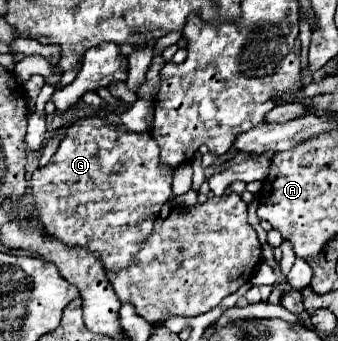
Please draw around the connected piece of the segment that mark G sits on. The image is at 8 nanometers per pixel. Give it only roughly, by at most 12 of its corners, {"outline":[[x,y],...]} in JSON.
{"outline":[[74,122],[32,174],[46,234],[138,254],[172,170],[148,132]]}

